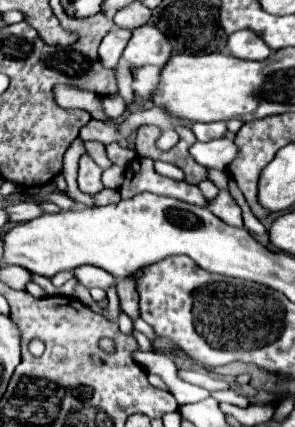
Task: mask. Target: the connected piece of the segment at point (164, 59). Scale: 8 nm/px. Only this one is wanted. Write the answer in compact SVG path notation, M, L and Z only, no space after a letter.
M145 24L133 30L133 36L123 52L123 60L131 68L139 66L159 66L163 68L173 54L173 46L169 44L167 36L153 24Z

